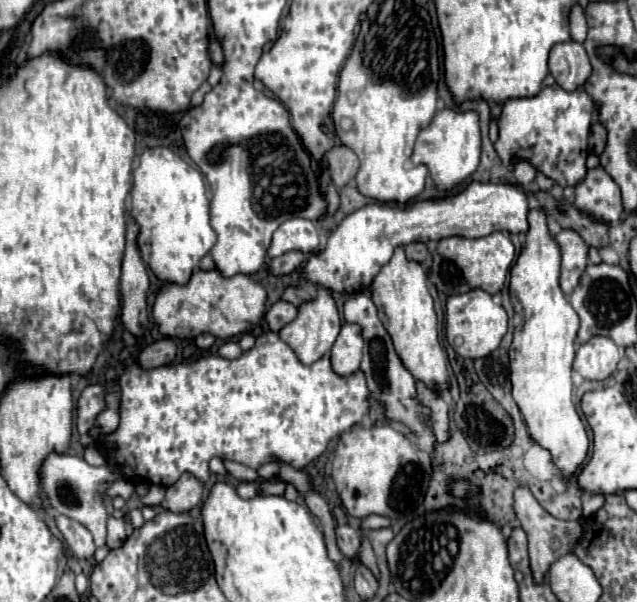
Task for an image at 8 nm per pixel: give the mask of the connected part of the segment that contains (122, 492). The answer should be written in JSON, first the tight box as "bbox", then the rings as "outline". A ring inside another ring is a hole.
{"bbox":[106,481,134,499],"outline":[[[114,481],[108,489],[106,489],[106,495],[108,497],[122,497],[122,499],[130,499],[130,495],[134,493],[134,485],[130,485],[128,481]]]}

